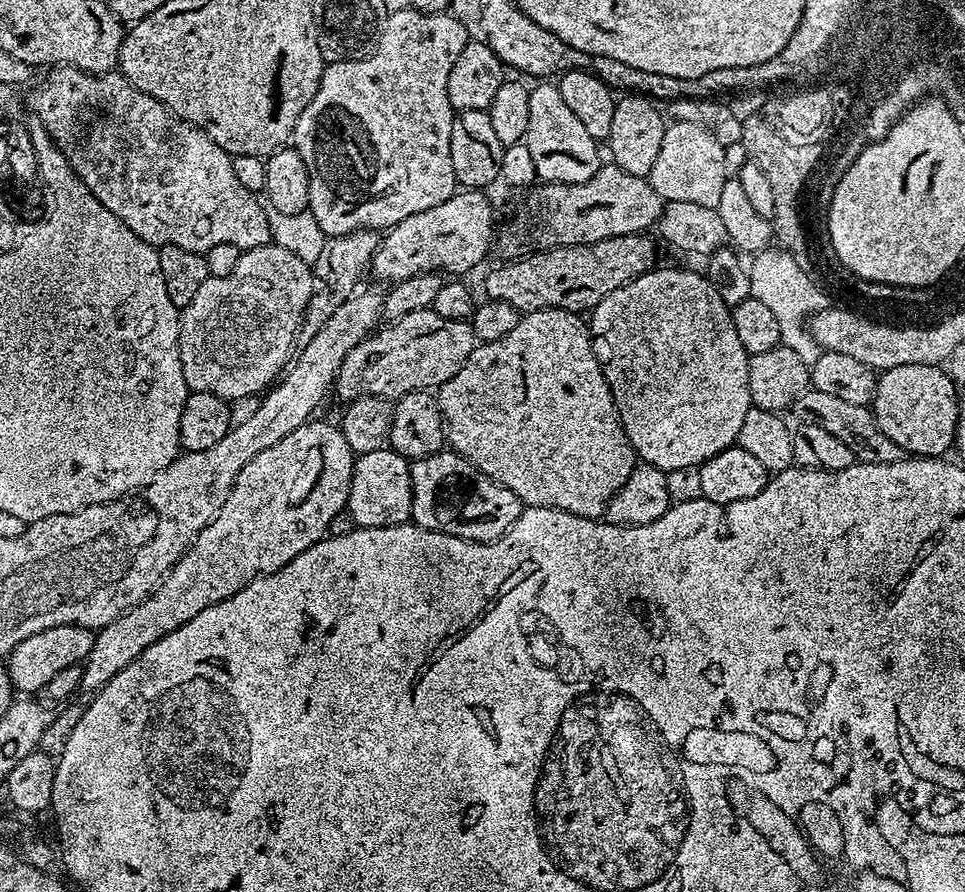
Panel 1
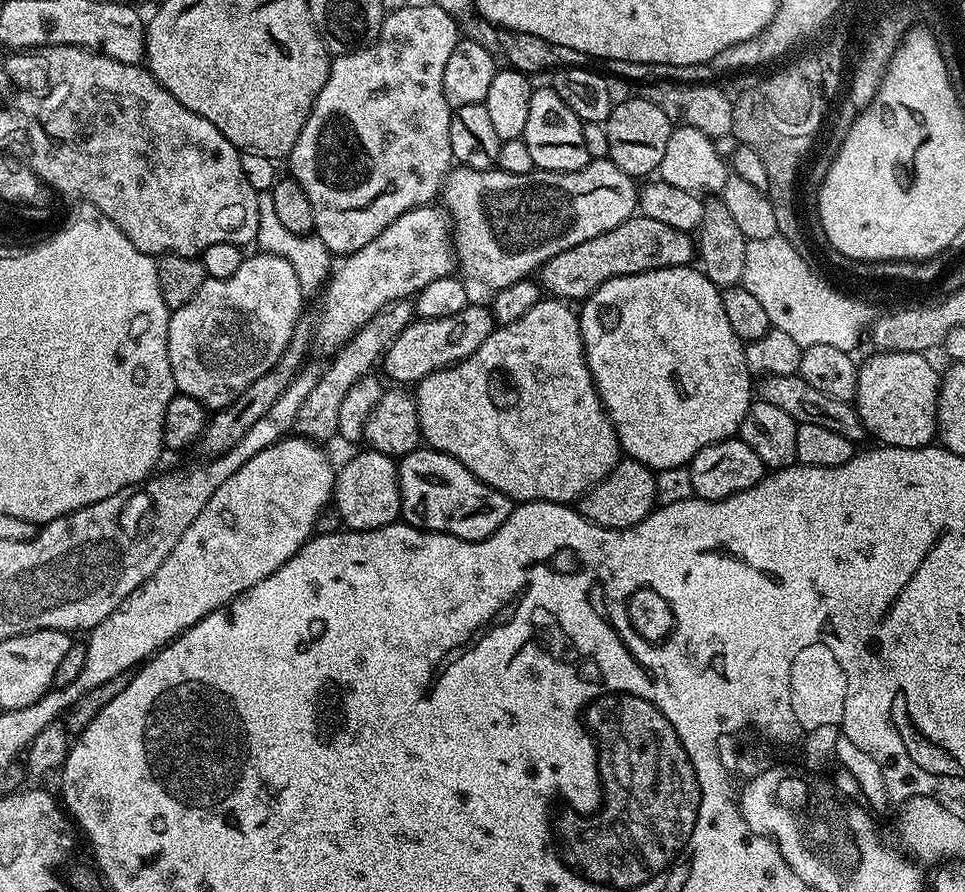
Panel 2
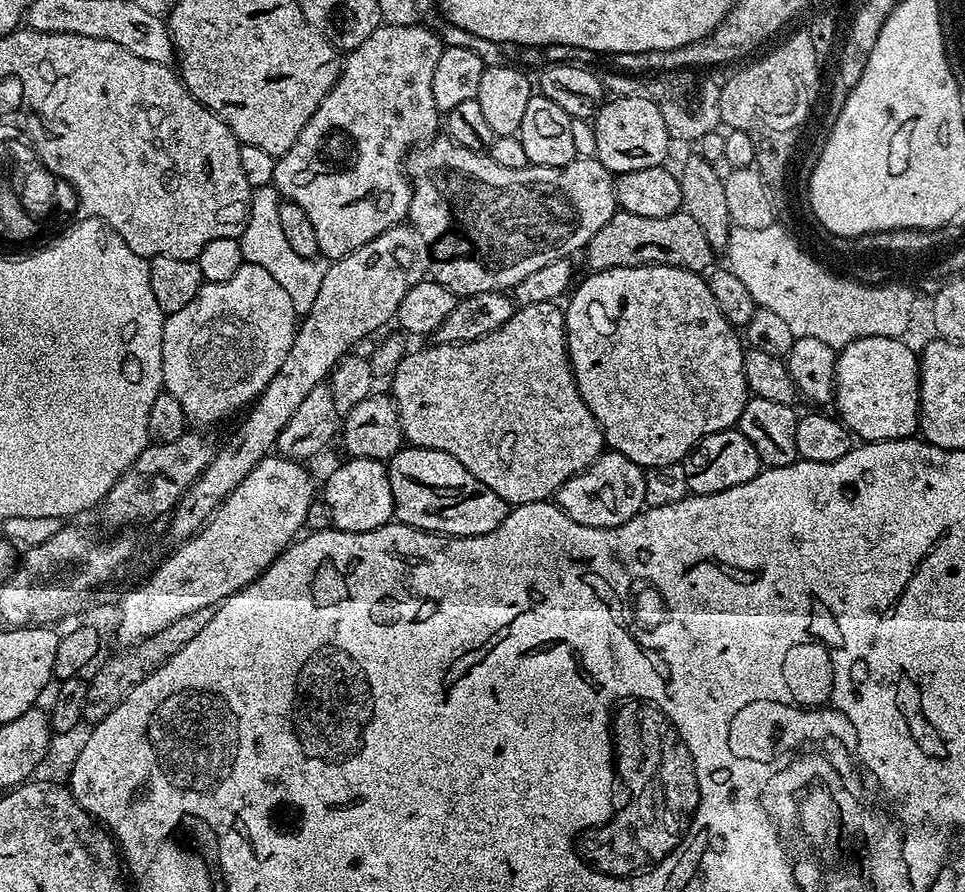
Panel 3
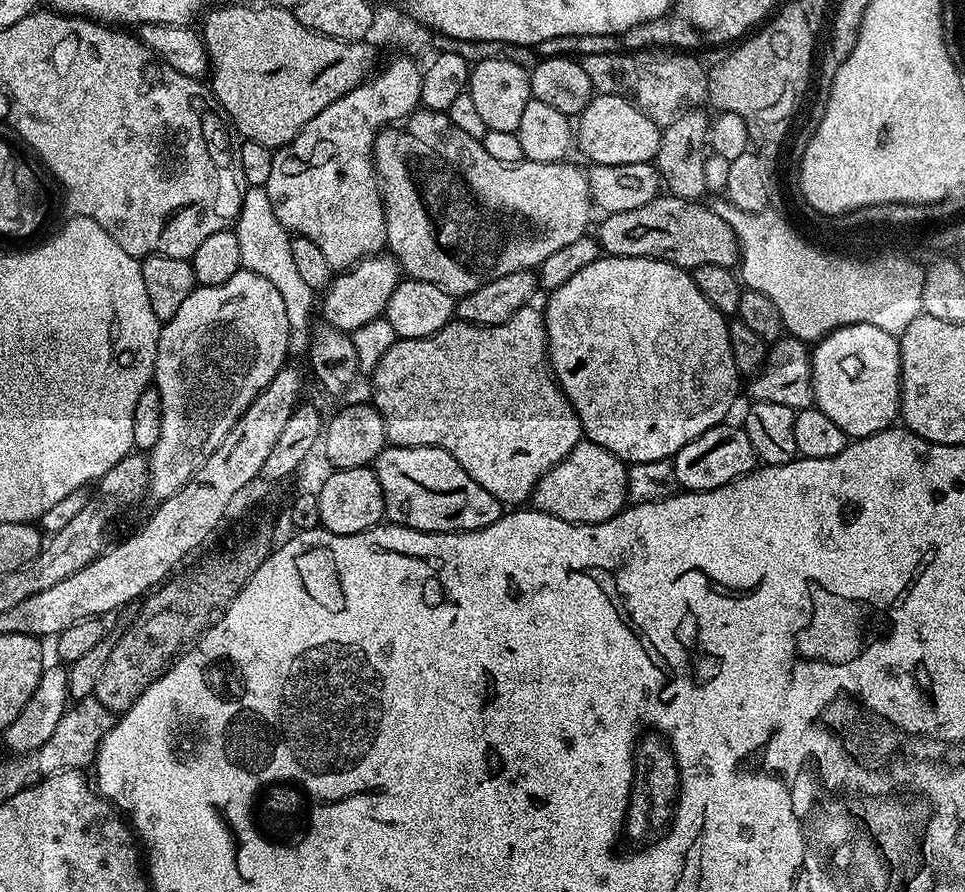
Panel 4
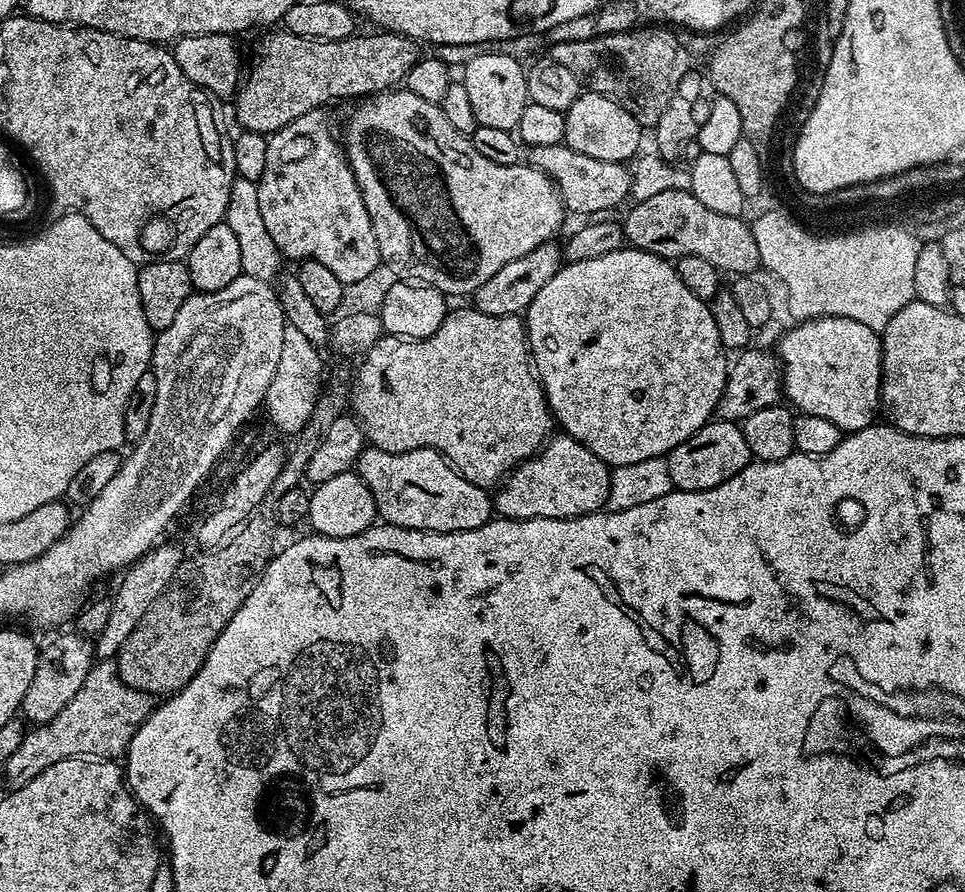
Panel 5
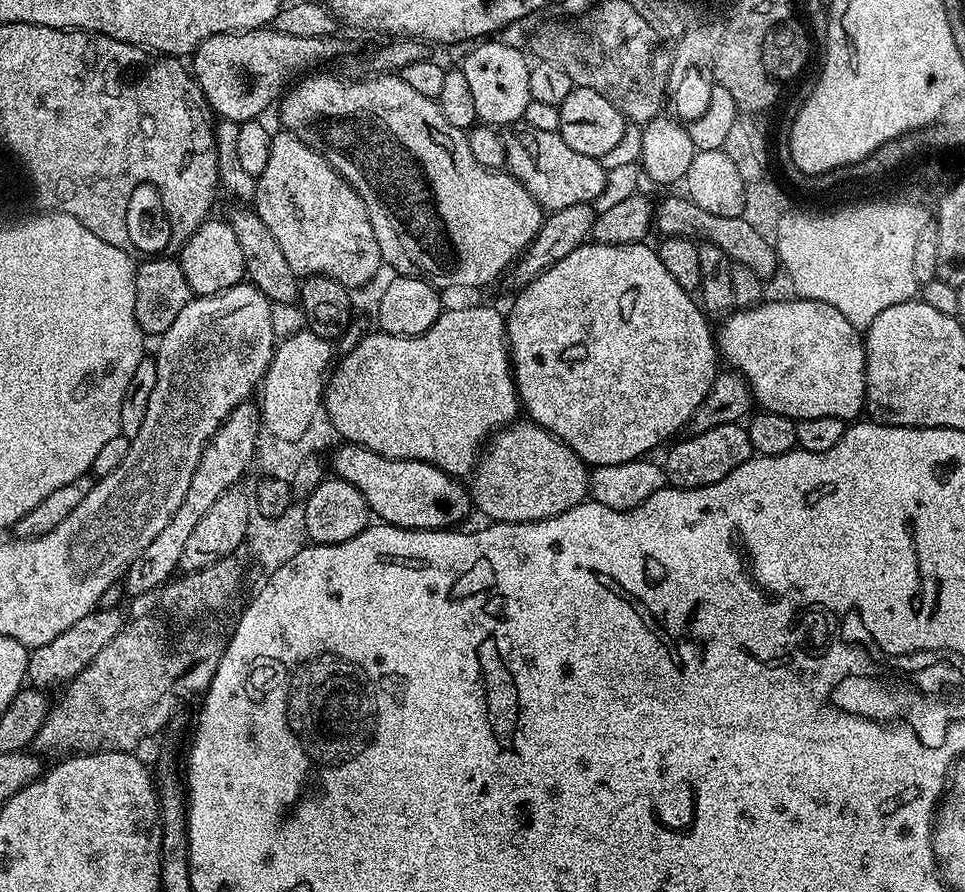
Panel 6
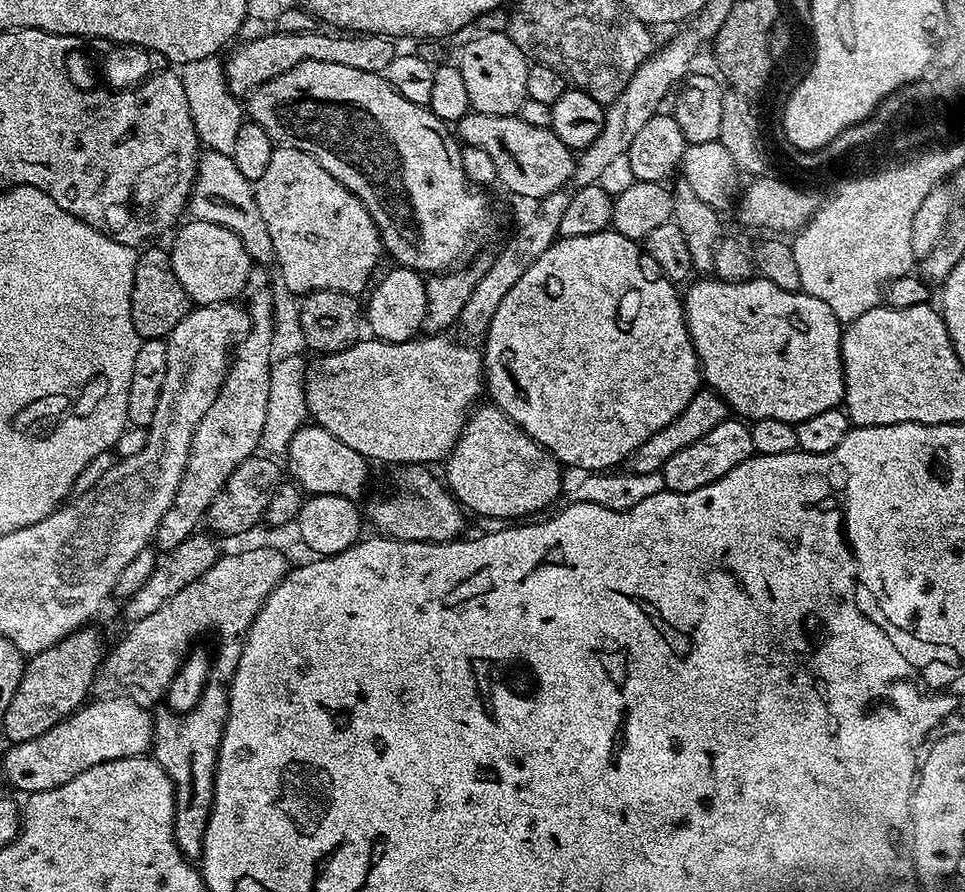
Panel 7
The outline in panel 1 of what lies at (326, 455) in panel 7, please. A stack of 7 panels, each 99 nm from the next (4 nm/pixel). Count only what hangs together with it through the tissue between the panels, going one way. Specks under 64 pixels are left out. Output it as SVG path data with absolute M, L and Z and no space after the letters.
M441 450L433 456L411 461L412 520L420 528L491 544L520 517L522 505L518 494L497 480L491 480L457 452Z

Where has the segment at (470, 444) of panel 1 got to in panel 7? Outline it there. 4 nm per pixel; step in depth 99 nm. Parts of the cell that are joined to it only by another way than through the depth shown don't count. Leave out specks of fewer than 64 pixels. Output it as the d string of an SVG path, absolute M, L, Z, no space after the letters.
M424 334L419 338L398 342L397 344L391 344L385 340L375 338L361 338L341 352L317 355L315 357L316 361L307 365L304 374L305 404L308 407L307 415L321 428L324 428L330 434L334 434L334 438L338 438L338 442L346 442L346 446L351 446L353 450L358 450L358 454L362 454L365 460L369 462L381 460L384 464L392 464L391 466L402 464L432 466L435 465L435 460L437 462L443 461L448 453L452 451L453 444L459 440L460 432L464 429L464 424L468 421L470 413L477 407L478 401L481 399L481 397L479 398L480 392L482 396L486 388L483 355L477 349L475 352L470 345L463 344L463 342L468 343L463 339L460 339L461 341L455 340L454 337L448 335L452 334Z

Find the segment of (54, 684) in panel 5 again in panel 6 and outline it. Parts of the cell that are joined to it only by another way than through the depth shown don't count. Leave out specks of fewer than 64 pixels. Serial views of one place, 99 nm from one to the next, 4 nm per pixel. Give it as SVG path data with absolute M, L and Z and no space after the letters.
M97 607L95 612L86 614L86 618L78 618L70 630L62 630L54 642L46 642L46 646L38 646L31 649L28 658L27 679L35 687L41 690L49 690L55 684L59 686L67 685L69 680L73 680L90 662L94 662L94 657L106 647L112 639L118 638L118 634L126 623L120 608Z

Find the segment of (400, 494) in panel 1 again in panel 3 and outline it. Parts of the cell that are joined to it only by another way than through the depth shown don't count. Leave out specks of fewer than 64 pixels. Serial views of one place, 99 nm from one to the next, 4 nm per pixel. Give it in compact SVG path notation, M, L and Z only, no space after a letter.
M348 458L328 476L322 499L328 505L332 528L342 532L369 532L389 523L394 516L394 498L385 461Z

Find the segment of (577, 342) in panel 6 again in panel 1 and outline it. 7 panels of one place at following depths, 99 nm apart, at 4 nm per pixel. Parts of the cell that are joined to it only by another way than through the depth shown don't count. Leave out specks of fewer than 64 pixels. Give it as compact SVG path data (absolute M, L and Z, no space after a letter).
M657 266L652 271L634 278L626 286L614 290L614 294L604 296L596 308L590 312L590 332L597 341L604 340L606 347L612 351L612 357L603 365L604 377L612 391L616 409L620 415L622 426L626 430L626 438L634 446L637 457L645 464L652 464L655 468L678 470L682 466L699 466L704 461L714 458L722 450L733 447L738 438L738 430L742 430L742 418L746 418L748 409L753 407L752 395L748 389L748 352L738 340L738 330L734 328L732 313L729 305L718 294L707 275L696 272L683 272L680 268L663 268Z

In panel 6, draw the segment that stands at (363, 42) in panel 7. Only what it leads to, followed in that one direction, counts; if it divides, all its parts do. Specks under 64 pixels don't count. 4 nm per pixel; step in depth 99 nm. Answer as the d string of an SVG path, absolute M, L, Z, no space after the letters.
M265 26L262 28L252 28L248 32L223 32L222 34L214 34L210 38L206 38L203 42L197 46L195 52L190 57L190 71L193 80L196 82L196 86L201 97L205 96L208 99L208 104L217 112L217 117L220 120L229 120L235 124L245 124L247 120L255 120L263 117L264 111L273 104L274 101L281 95L281 92L285 89L286 83L284 82L294 73L300 71L302 68L308 68L304 70L310 70L314 64L324 64L327 60L336 60L339 56L344 56L348 52L348 44L340 37L340 34L333 34L330 36L323 36L322 38L293 38L290 34L282 34L276 28L271 26Z

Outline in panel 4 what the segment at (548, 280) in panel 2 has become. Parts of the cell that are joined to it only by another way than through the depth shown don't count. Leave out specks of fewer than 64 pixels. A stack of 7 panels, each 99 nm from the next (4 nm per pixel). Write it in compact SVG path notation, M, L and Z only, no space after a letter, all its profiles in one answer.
M661 194L646 206L638 206L638 210L609 212L603 219L598 243L601 253L609 256L665 260L685 270L698 266L732 268L740 259L740 243L732 227L722 222L711 207L694 200Z

